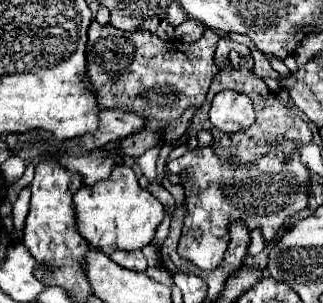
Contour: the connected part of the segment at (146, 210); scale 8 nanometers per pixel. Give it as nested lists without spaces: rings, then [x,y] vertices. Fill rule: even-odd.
[[[117,166],[115,172],[93,186],[81,186],[75,196],[75,224],[79,234],[103,254],[113,254],[115,250],[141,250],[147,246],[161,220],[165,218],[163,204],[149,194],[149,190],[141,190],[137,184],[137,176],[127,166]]]

